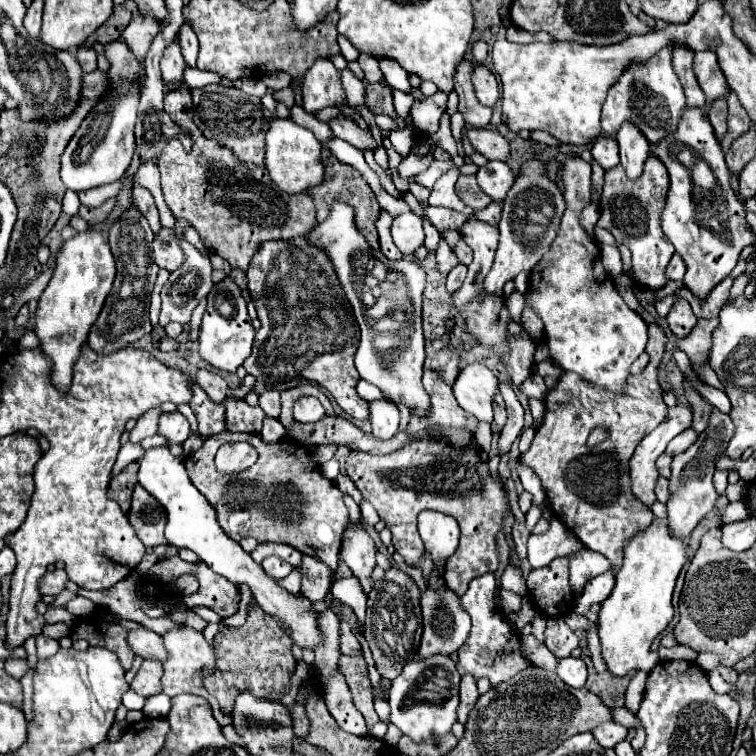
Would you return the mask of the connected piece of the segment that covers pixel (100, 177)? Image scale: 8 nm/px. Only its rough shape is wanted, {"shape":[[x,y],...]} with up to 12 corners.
{"shape":[[106,45],[114,91],[62,153],[76,193],[118,181],[134,153],[144,65]]}

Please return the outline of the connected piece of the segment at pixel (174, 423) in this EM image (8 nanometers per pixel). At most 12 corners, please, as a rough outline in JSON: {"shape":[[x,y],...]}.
{"shape":[[178,411],[162,413],[158,435],[182,445],[190,423]]}

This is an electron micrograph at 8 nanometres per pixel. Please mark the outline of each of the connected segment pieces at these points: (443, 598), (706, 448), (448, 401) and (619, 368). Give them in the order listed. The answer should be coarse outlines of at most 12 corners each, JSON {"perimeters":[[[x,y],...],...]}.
{"perimeters":[[[444,585],[420,597],[418,657],[452,655],[470,633],[470,615]],[[714,409],[708,429],[674,457],[668,527],[694,529],[712,511],[716,459],[734,433]],[[424,371],[424,389],[432,401],[432,415],[424,421],[412,415],[408,433],[432,425],[466,425],[476,429],[452,389]],[[590,163],[562,165],[566,211],[526,303],[558,367],[622,391],[648,325],[578,223]]]}

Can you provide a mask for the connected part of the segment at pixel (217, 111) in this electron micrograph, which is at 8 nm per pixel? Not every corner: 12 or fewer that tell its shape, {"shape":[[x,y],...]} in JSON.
{"shape":[[192,89],[194,123],[244,163],[264,165],[274,115],[260,97]]}

